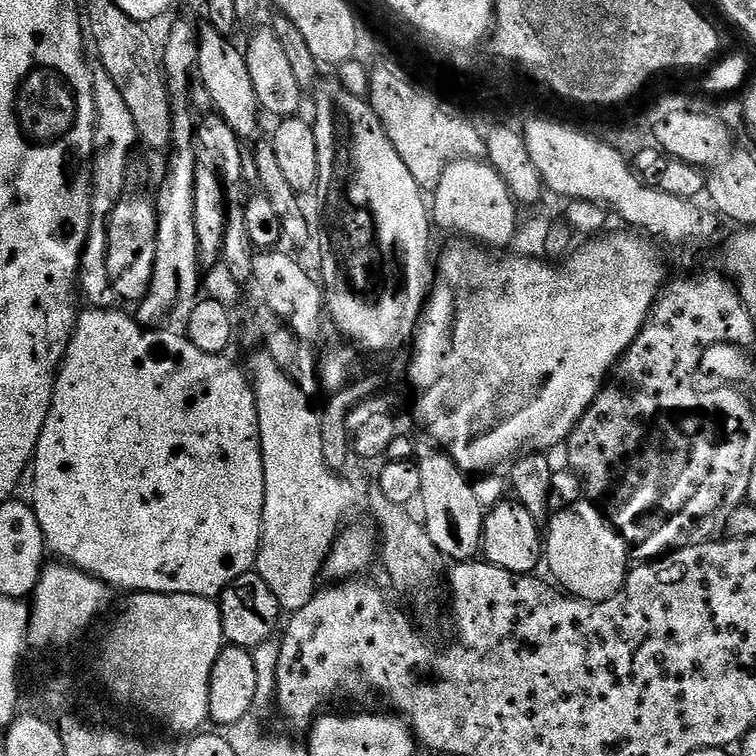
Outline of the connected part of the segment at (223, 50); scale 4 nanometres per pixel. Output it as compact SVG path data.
M204 26L198 32L198 62L195 75L198 77L199 87L210 94L210 102L215 115L226 118L230 130L241 142L255 141L260 132L260 116L262 109L258 98L254 94L254 84L250 82L250 72L246 66L244 53L232 45L233 41L226 36L220 36L218 30L211 26Z

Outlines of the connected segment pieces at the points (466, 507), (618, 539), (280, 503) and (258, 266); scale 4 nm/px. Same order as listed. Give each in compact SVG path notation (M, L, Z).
M427 434L415 441L414 463L421 482L419 515L430 541L449 561L475 561L482 552L480 539L484 533L486 508L479 504L469 477Z
M577 502L551 513L546 524L546 568L548 564L551 579L567 595L578 600L610 599L622 590L630 571L628 560L630 546L595 503Z
M265 350L254 353L246 368L256 399L262 466L266 474L264 521L254 570L270 586L281 609L291 614L302 610L318 590L316 579L321 579L324 559L332 551L332 544L345 523L350 491L333 468L326 466L326 454L322 454L324 439L320 433L322 416L312 409L313 401L278 368Z
M266 250L252 257L250 286L254 288L256 300L274 310L297 337L314 342L322 330L324 319L323 289L290 255L280 251Z

